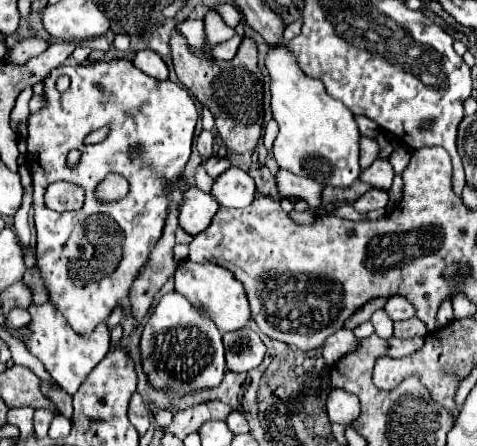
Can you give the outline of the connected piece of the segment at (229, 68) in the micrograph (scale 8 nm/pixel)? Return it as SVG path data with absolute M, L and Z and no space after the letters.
M175 29L171 33L171 57L179 81L187 87L195 99L205 105L213 117L215 127L229 151L247 153L257 147L263 135L263 71L257 63L257 43L251 37L243 37L237 55L231 61L209 63L191 53L187 39Z

